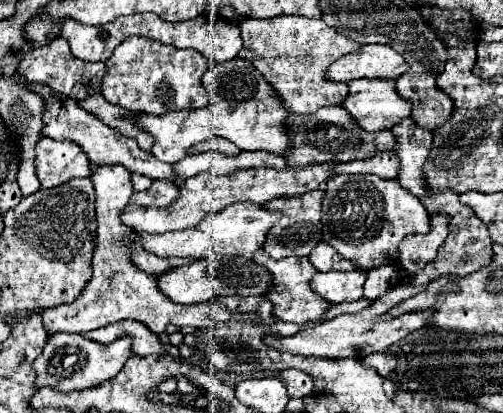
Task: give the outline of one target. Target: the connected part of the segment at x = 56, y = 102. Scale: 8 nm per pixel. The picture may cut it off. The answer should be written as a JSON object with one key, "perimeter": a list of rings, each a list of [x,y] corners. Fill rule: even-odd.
{"perimeter":[[[17,75],[17,79],[21,83],[25,83],[31,91],[43,95],[45,99],[45,113],[43,113],[43,121],[45,121],[45,129],[43,129],[43,135],[45,137],[51,137],[51,139],[57,139],[57,141],[73,141],[77,143],[85,155],[89,157],[89,161],[93,165],[123,165],[127,167],[129,171],[135,171],[139,175],[145,175],[153,181],[157,179],[169,179],[173,181],[177,187],[185,185],[185,179],[177,179],[177,175],[173,175],[173,165],[171,163],[161,163],[155,155],[151,155],[149,151],[143,151],[135,139],[129,139],[129,137],[123,137],[117,129],[113,127],[107,127],[105,123],[101,123],[95,115],[83,111],[71,97],[63,97],[63,95],[57,95],[53,93],[49,87],[45,85],[31,85],[27,83],[21,75]]]}

